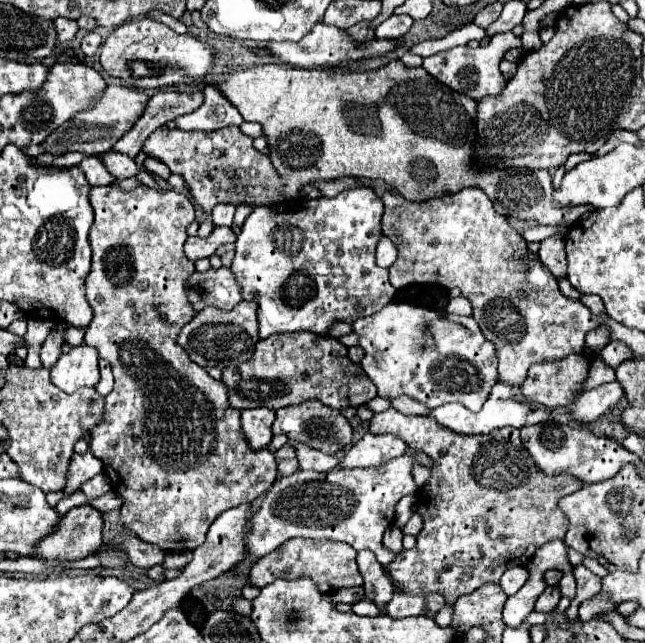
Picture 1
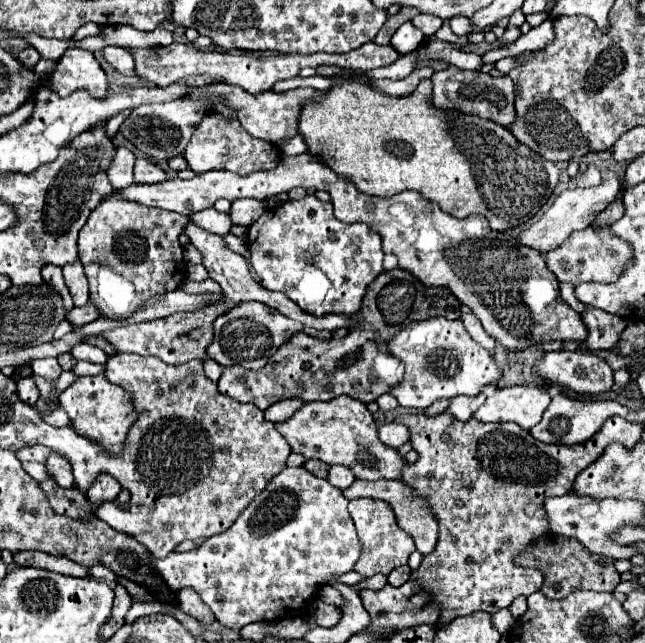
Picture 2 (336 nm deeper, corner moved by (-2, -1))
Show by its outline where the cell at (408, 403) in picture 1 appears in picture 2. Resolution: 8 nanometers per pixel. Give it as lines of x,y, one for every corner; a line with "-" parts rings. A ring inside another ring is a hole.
480,394
476,398
472,398
472,396
456,396
456,398
450,400
446,412
450,412
456,420
470,420
474,410
478,410
484,400
486,400
484,394

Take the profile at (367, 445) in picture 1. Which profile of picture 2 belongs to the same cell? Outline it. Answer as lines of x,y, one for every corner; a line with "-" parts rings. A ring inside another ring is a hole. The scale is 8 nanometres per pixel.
390,422
390,424
384,424
378,428
378,434
380,434
380,440
384,446
388,448
400,448
402,444
406,444
410,440
410,432
406,426
402,424
396,424
396,422

